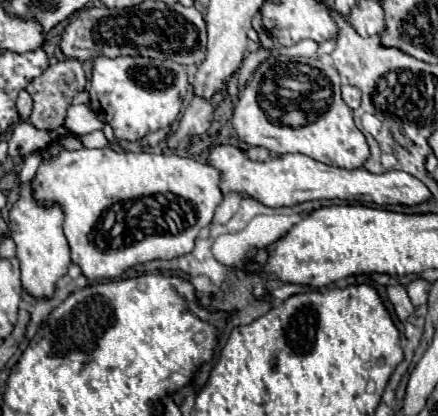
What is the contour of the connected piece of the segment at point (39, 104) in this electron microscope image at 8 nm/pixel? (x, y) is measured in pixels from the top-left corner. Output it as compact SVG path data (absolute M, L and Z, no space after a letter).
M64 60L64 62L58 62L50 68L46 68L38 78L34 78L26 90L28 94L32 96L34 100L34 110L30 114L30 124L38 130L46 130L46 132L52 132L56 128L60 128L66 120L66 112L72 104L72 98L84 90L86 86L86 74L84 74L84 68L78 60Z

